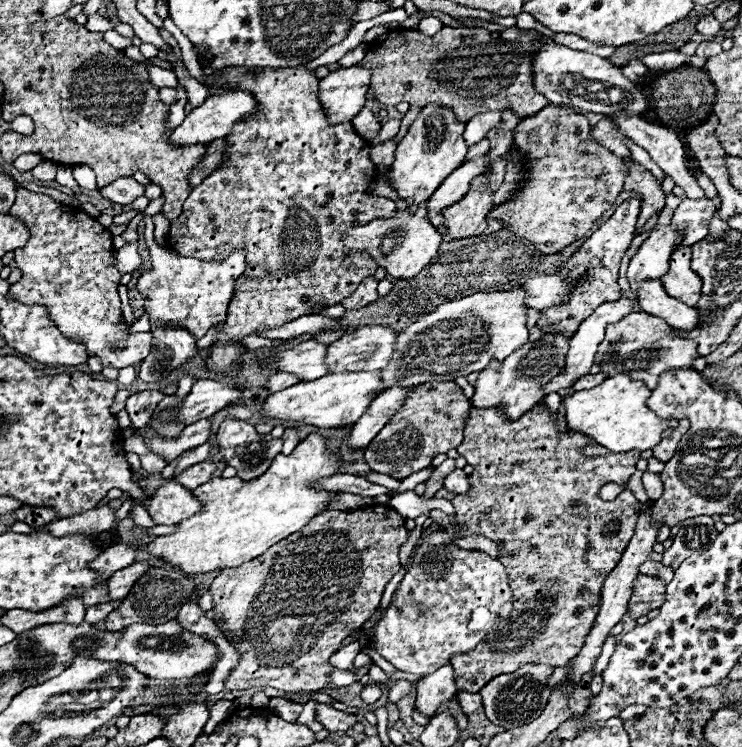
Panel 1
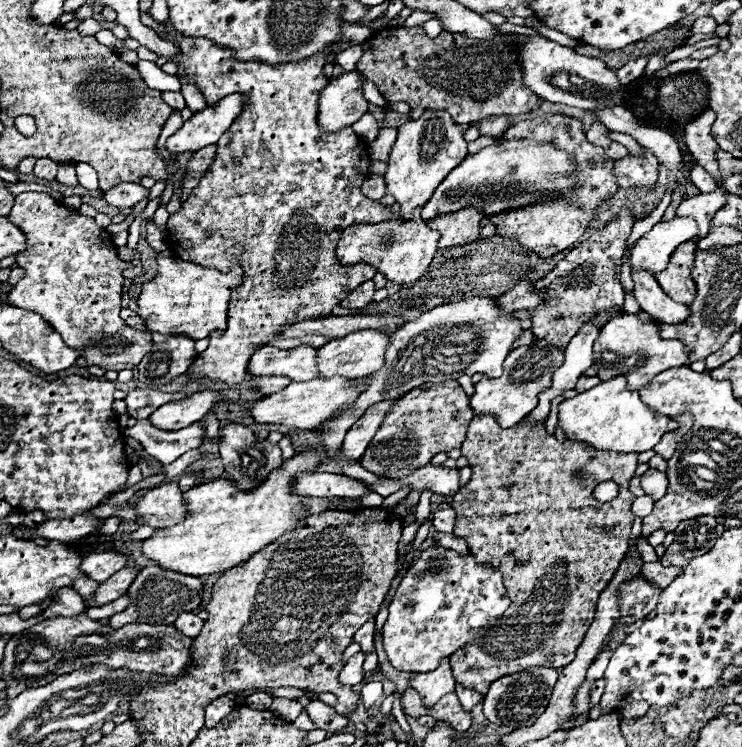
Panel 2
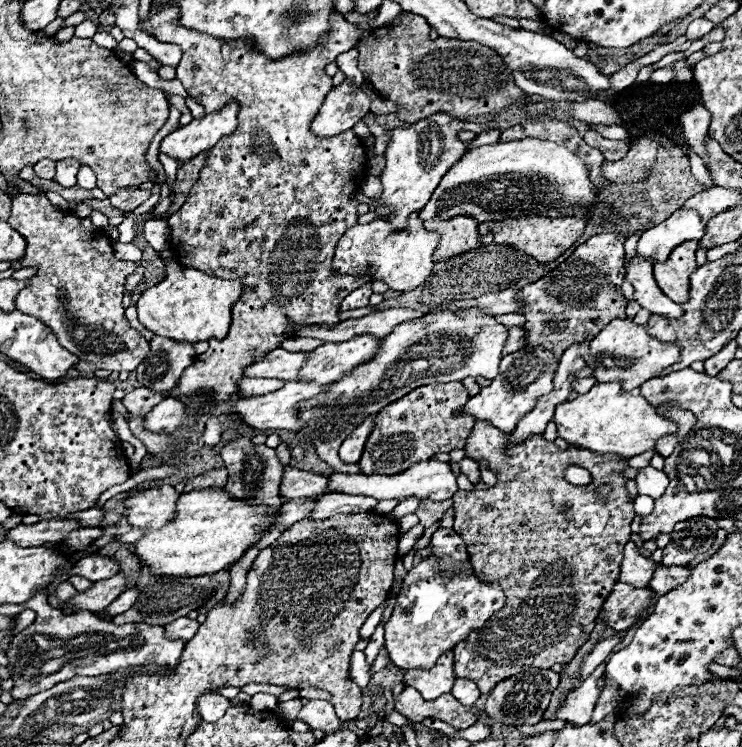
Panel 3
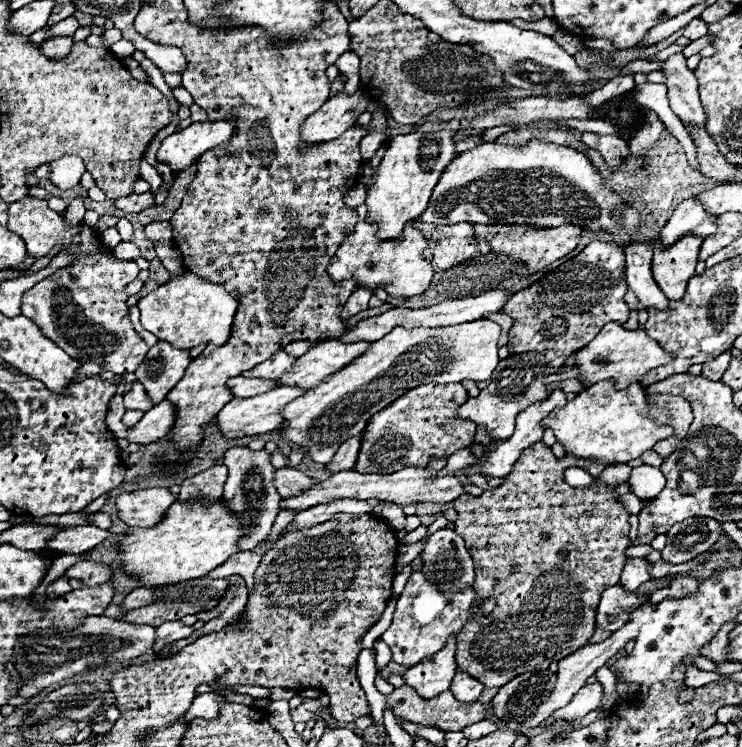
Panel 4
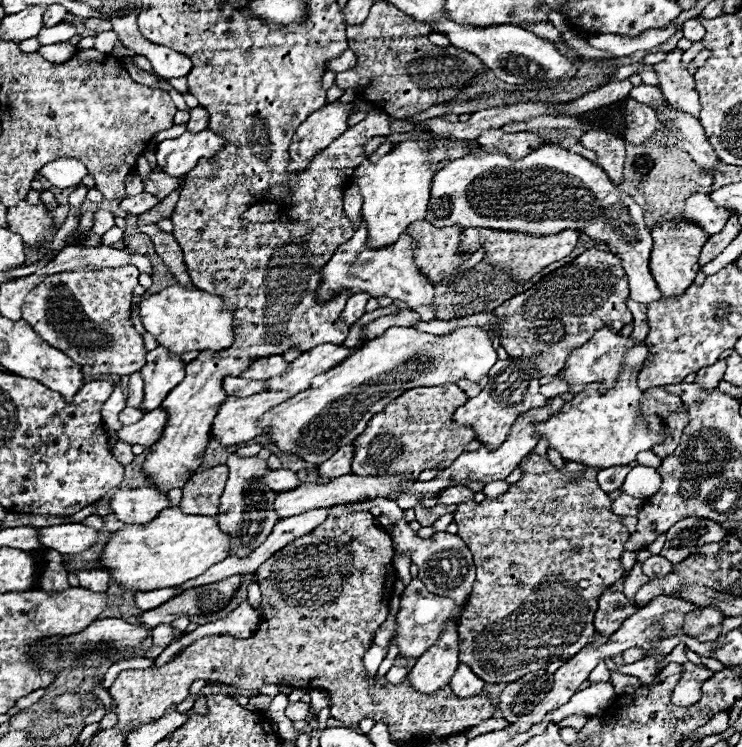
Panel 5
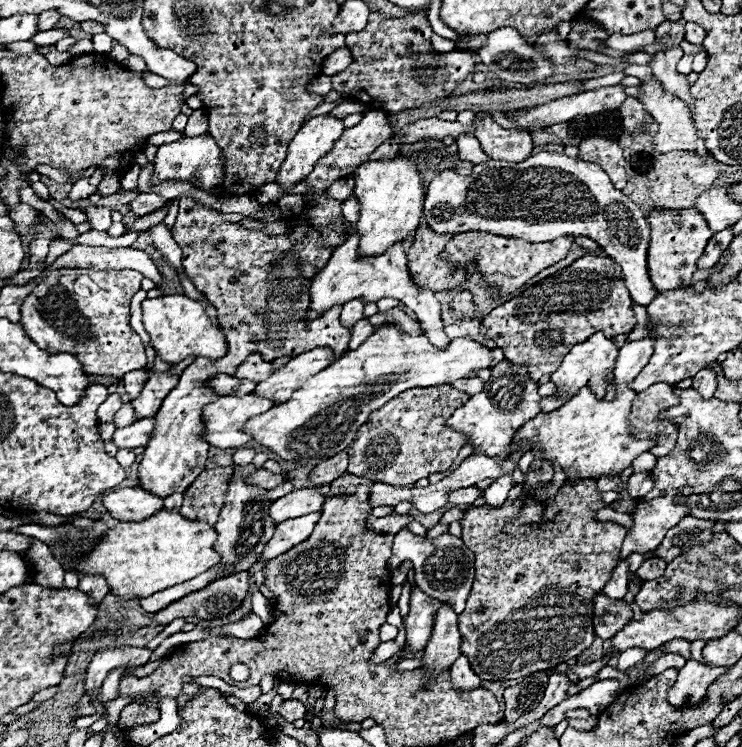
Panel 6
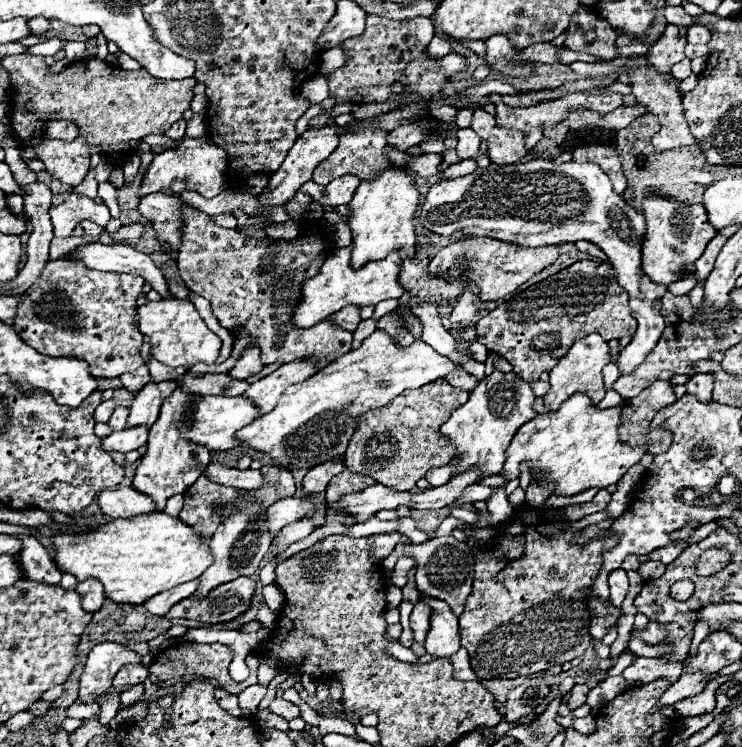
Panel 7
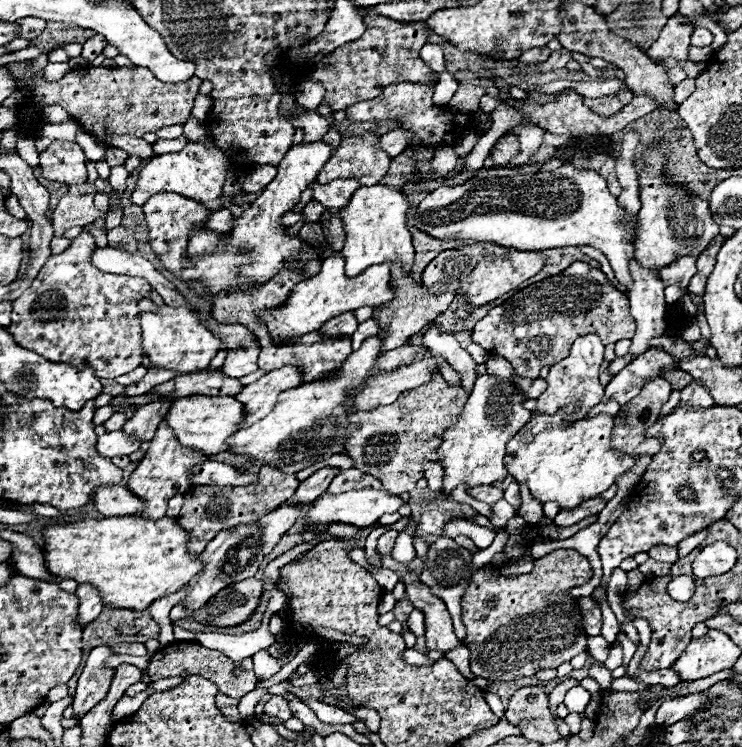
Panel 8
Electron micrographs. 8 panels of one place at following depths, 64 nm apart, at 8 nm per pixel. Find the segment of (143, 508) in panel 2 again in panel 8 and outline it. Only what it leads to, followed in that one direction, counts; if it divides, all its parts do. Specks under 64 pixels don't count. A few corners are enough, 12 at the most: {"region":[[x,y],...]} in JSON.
{"region":[[100,486],[92,500],[104,516],[130,516],[144,502],[122,486]]}

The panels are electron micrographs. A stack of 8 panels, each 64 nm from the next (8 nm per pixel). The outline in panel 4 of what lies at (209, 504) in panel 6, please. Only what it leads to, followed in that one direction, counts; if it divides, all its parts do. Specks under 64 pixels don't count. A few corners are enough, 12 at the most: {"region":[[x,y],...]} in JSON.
{"region":[[212,466],[182,482],[180,502],[222,498],[228,468]]}

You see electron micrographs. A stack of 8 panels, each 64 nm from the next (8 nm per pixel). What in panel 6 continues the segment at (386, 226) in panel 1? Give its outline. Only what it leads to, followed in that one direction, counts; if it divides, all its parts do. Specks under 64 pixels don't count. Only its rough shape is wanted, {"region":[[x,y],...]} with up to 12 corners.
{"region":[[358,234],[310,284],[304,320],[360,298],[402,300],[440,350],[434,292],[412,284],[402,242],[358,258]]}

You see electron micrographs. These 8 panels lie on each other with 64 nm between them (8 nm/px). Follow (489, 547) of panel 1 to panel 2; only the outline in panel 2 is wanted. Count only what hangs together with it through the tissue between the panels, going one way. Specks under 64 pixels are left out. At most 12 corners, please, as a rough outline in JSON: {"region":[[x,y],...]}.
{"region":[[436,532],[436,544],[466,554],[466,542],[448,532]]}

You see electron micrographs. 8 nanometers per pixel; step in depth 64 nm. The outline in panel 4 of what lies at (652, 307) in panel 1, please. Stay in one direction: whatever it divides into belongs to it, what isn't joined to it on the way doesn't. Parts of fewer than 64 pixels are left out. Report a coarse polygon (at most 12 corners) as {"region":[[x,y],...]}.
{"region":[[484,142],[440,174],[430,224],[578,224],[668,308],[640,214],[568,146]]}

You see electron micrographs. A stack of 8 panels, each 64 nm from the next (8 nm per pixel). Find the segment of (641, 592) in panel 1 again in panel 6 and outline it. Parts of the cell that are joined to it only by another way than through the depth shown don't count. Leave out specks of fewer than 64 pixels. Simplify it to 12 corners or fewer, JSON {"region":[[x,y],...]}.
{"region":[[606,594],[594,596],[594,634],[612,638],[632,608]]}

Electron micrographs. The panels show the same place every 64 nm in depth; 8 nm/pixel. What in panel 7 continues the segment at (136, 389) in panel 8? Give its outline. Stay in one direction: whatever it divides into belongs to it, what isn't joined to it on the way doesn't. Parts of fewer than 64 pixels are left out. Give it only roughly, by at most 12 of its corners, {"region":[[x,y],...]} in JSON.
{"region":[[160,362],[147,364],[150,382],[176,380],[187,368],[170,368]]}

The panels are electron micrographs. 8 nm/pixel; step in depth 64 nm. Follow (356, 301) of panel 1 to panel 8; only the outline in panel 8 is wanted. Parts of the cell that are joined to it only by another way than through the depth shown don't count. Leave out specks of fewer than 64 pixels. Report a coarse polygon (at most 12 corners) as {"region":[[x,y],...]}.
{"region":[[352,312],[324,324],[324,336],[352,336],[358,322]]}

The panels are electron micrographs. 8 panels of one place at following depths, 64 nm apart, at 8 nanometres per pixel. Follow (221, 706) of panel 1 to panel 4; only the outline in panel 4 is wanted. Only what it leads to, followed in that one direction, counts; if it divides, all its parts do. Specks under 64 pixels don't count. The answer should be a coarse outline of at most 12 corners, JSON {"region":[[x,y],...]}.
{"region":[[200,694],[184,720],[216,718],[224,696]]}

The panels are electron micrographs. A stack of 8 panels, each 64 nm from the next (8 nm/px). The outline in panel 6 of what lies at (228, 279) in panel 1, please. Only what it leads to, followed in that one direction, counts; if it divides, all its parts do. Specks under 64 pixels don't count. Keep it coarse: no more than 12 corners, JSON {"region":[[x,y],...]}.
{"region":[[184,294],[144,300],[142,324],[168,364],[222,358],[222,328]]}

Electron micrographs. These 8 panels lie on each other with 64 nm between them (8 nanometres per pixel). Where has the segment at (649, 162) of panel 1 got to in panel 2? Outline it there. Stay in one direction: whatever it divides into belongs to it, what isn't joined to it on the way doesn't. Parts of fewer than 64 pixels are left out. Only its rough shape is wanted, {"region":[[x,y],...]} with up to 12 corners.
{"region":[[609,131],[612,140],[631,154],[641,156],[641,146],[630,135]]}

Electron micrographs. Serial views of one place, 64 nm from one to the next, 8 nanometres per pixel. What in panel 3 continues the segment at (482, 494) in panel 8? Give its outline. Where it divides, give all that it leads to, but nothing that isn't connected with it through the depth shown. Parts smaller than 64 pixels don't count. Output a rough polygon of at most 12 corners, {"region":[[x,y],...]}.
{"region":[[420,462],[392,476],[330,476],[328,492],[442,502],[458,492],[448,464]]}

